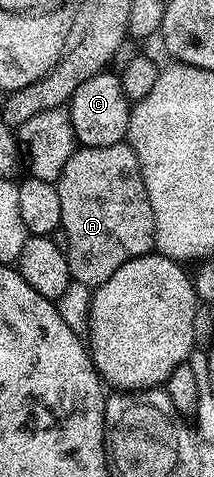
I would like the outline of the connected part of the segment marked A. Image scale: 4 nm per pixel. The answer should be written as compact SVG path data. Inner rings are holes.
M130 144L76 148L64 164L56 184L60 191L60 233L61 236L66 236L64 248L71 281L79 281L91 287L103 285L108 279L112 279L114 272L124 267L124 263L155 252L152 203L144 187L140 163Z

